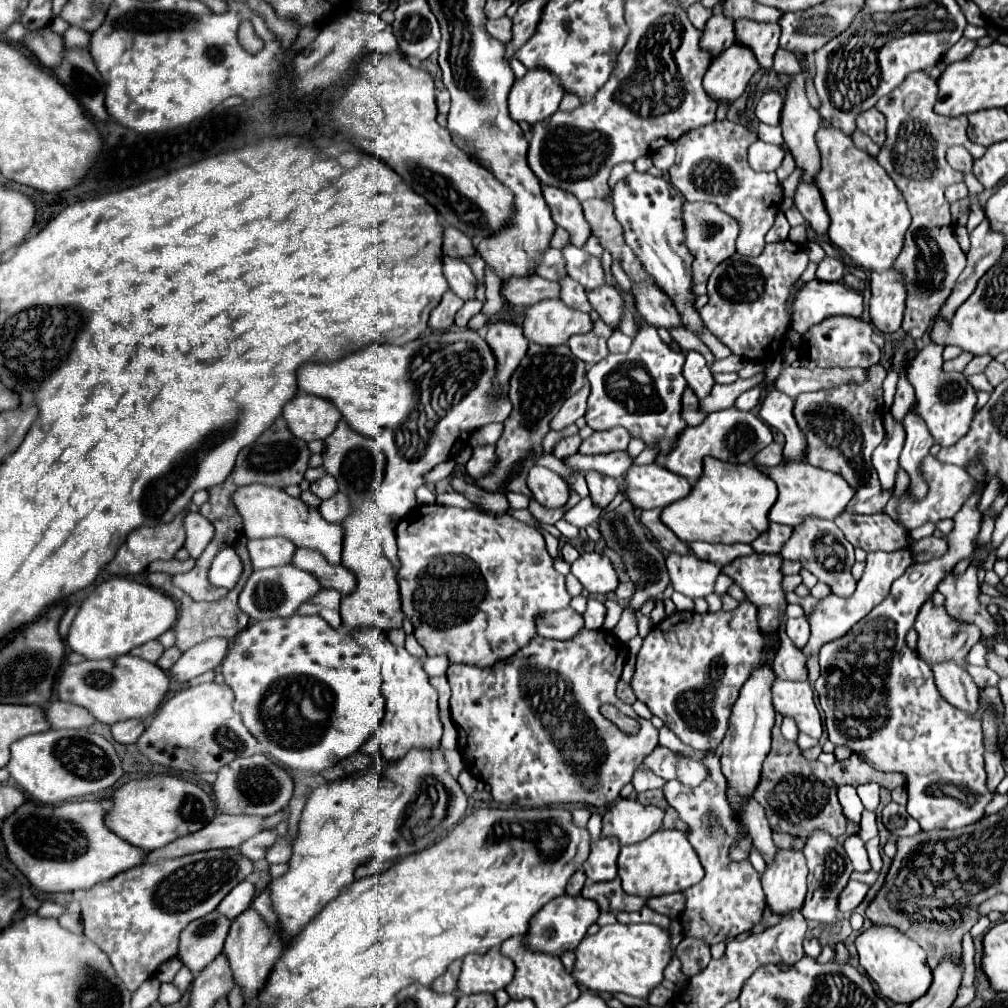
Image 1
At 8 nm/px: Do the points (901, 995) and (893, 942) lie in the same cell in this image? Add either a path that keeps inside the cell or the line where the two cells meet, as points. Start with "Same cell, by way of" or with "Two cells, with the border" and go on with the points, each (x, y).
Same cell, by way of (909, 981)

